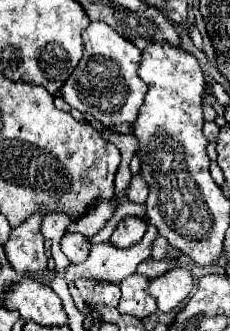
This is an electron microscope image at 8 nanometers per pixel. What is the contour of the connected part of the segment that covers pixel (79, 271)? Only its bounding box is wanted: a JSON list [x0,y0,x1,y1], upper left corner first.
[65,224,157,284]

